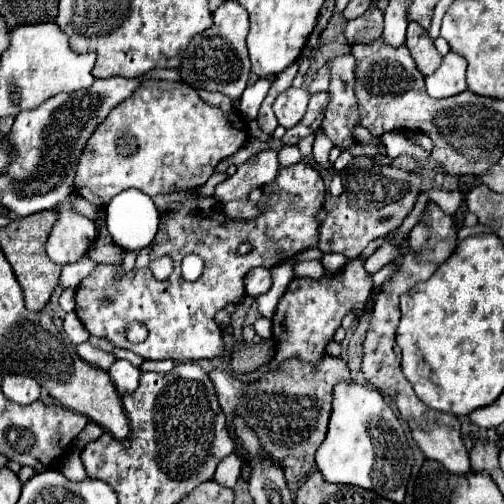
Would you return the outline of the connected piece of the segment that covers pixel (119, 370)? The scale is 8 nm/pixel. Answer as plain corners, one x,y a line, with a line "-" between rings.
116,360
112,364
112,368
108,370
118,394
128,394
134,392
140,384
140,370
136,366
132,366
128,360

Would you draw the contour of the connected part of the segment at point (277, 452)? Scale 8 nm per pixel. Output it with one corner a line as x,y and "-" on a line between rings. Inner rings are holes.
328,354
320,362
320,368
308,368
308,364
296,364
296,360
288,360
288,368
280,368
280,372
274,374
268,372
264,378
252,384
242,384
226,370
212,370
208,376
214,382
228,428
234,414
244,416
260,436
272,460
284,468
288,484
304,480
316,466
314,454
326,438
334,386
338,382
352,382
346,362

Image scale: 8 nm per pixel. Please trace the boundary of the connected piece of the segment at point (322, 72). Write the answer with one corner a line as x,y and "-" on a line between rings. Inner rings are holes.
326,62
318,72
316,72
316,78
312,80
312,84
308,86
308,90
314,94
314,92
322,92
330,86
330,64

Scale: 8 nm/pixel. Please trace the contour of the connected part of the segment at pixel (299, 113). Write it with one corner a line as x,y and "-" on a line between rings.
292,86
286,92
282,92
274,102
274,114
276,114
278,122
284,128
296,126
306,114
308,100
310,100
310,92
306,88
294,88

